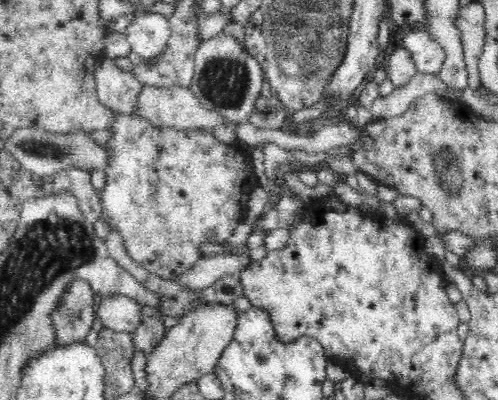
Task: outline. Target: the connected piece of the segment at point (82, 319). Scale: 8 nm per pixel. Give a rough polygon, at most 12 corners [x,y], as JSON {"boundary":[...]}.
{"boundary":[[84,278],[61,290],[48,319],[54,348],[86,344],[96,292]]}

